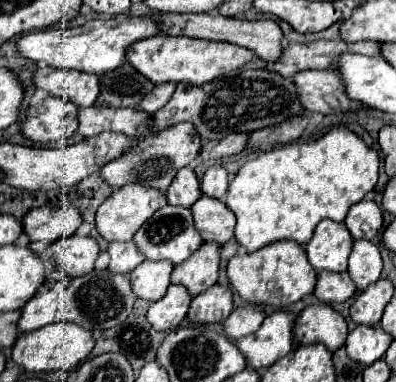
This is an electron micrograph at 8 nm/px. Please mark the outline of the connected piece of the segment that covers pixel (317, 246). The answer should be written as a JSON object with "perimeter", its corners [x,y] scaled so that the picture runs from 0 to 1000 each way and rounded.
{"perimeter":[[[821,573],[795,594],[770,657],[795,709],[871,709],[886,641],[891,626],[866,584]]]}

